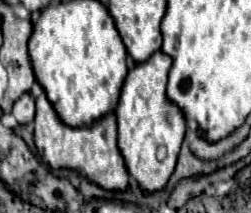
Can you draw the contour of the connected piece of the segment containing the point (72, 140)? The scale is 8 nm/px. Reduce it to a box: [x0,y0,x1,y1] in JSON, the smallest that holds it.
[33,91,129,189]

